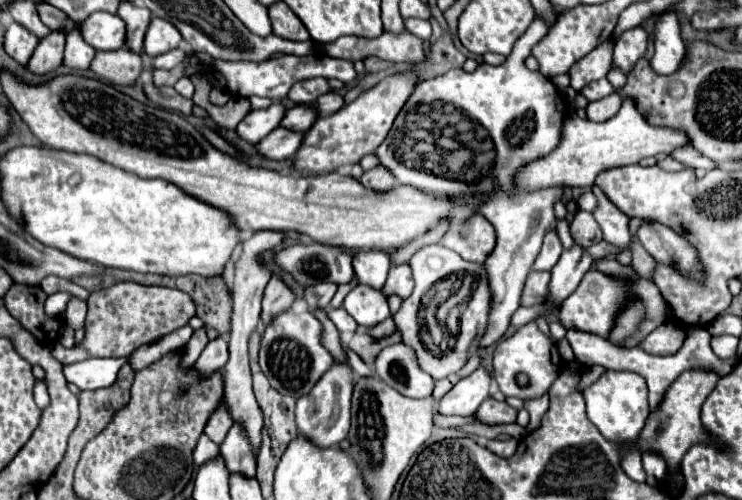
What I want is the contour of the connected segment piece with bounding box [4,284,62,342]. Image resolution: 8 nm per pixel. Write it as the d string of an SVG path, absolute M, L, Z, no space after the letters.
M12 284L12 288L4 296L6 308L12 318L16 318L20 326L30 334L40 334L42 342L46 342L48 338L58 338L62 328L62 320L58 316L48 316L44 312L44 300L46 294L40 286L22 284Z

